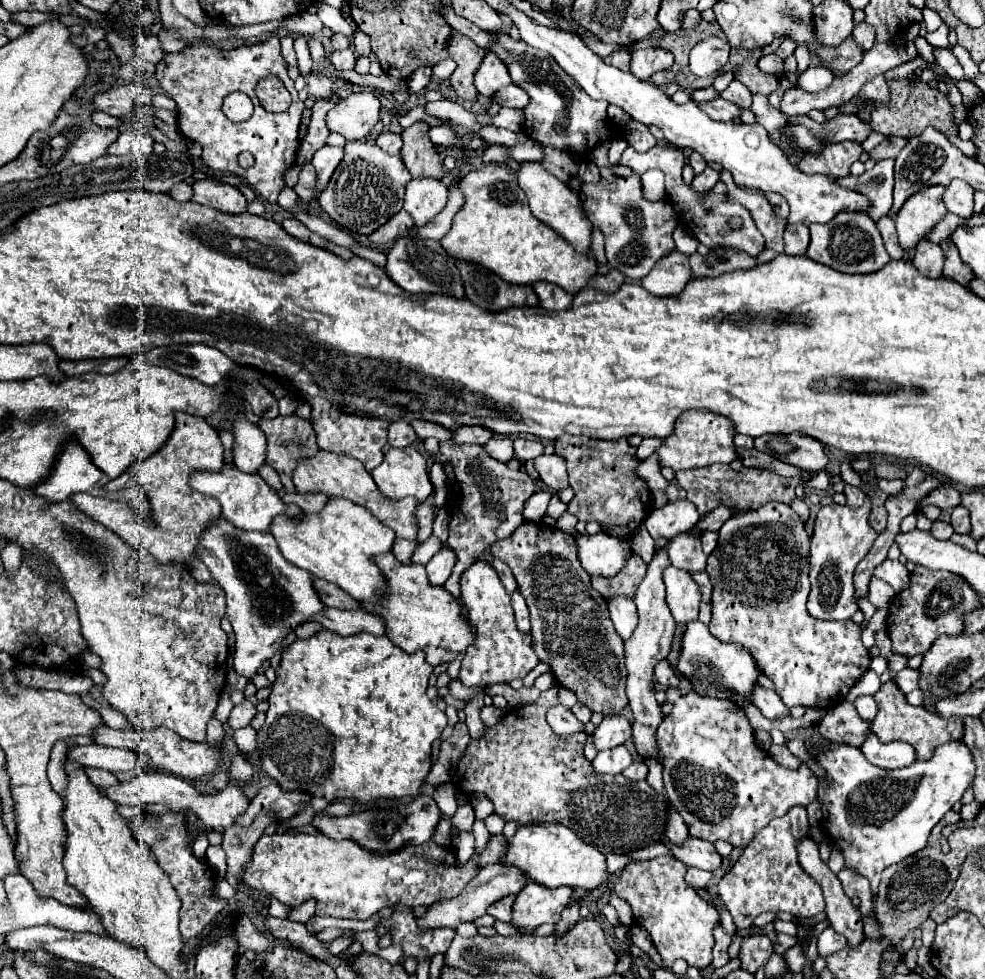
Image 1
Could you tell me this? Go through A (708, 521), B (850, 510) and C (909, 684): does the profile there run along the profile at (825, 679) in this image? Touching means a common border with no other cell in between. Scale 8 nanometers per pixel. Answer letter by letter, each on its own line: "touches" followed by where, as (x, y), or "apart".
A: touches (725, 521)
B: touches (810, 590)
C: apart

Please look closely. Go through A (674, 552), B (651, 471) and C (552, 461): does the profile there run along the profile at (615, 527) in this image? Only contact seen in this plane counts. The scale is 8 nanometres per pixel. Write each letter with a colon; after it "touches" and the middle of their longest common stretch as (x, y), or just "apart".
A: apart
B: touches (640, 477)
C: touches (565, 467)

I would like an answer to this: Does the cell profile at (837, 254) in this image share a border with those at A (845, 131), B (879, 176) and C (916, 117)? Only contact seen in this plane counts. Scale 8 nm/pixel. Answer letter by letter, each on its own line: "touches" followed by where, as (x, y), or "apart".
A: apart
B: touches (871, 217)
C: apart

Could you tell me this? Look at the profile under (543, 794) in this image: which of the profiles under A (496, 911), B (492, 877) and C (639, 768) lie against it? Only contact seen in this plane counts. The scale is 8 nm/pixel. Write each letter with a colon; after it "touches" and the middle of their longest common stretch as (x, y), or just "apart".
A: apart
B: apart
C: touches (631, 780)

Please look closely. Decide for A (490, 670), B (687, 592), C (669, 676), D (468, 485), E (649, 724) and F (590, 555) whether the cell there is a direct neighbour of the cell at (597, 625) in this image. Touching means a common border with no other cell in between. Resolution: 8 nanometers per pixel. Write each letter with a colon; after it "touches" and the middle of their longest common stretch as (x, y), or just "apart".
A: touches (533, 649)
B: apart
C: apart
D: touches (502, 539)
E: touches (625, 672)
F: touches (579, 559)

